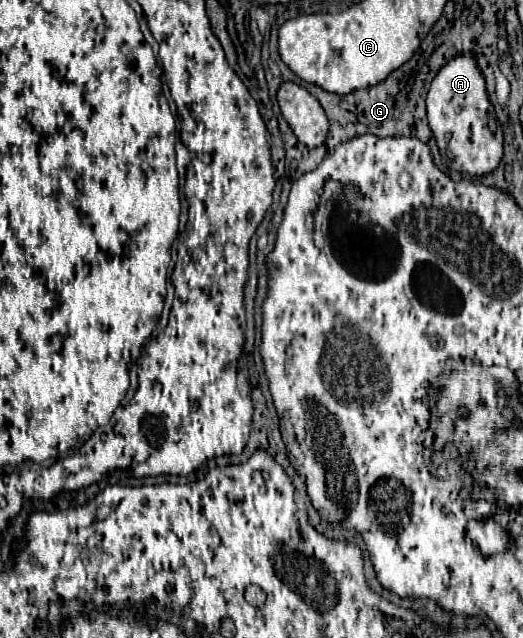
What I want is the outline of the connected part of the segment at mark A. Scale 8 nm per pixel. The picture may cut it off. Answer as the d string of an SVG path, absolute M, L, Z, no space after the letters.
M475 56L449 60L435 76L427 94L427 120L439 148L451 148L463 174L487 176L503 158L503 132L489 130L491 104L485 94L485 80L475 64Z

